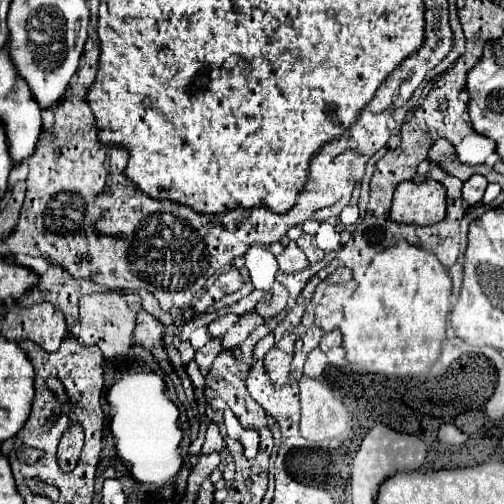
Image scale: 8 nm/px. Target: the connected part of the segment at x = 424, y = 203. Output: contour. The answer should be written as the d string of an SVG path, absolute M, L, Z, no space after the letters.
M434 180L400 182L394 192L390 218L402 224L430 226L446 214L446 188Z

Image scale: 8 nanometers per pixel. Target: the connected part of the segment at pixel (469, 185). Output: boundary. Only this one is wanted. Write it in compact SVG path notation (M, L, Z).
M478 174L472 176L470 180L466 180L464 182L464 188L462 188L462 198L466 200L466 204L468 206L474 206L476 202L480 202L482 196L484 196L486 186L488 186L486 178L484 176L478 176Z

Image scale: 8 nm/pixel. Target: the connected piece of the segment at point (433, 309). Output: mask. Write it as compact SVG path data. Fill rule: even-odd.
M400 240L398 244L394 244L394 246L386 248L386 250L382 250L380 254L376 254L374 260L372 260L372 264L368 266L364 278L358 282L354 294L346 302L346 306L344 306L344 318L342 318L340 326L338 326L340 332L342 332L342 338L344 338L342 346L346 348L348 362L358 364L366 372L376 372L376 374L384 374L384 376L410 376L412 378L412 376L420 376L420 374L430 372L432 364L438 360L440 350L442 350L442 342L444 342L444 334L446 334L446 318L448 318L448 312L450 312L450 296L452 296L450 292L452 292L452 278L448 276L446 268L440 264L440 260L432 252L420 250L420 248L412 246L412 244L408 244L406 240Z

